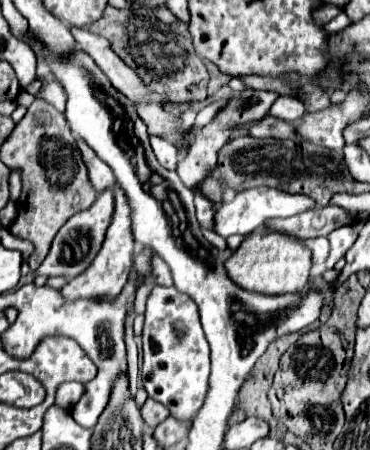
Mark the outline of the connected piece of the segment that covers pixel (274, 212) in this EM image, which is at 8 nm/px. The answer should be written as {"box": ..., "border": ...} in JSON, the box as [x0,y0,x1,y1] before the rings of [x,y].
{"box":[214,186,316,238],"border":[[[266,186],[252,188],[252,190],[236,194],[236,198],[230,204],[222,204],[218,208],[218,212],[216,212],[216,230],[214,232],[222,238],[228,238],[232,234],[246,236],[246,234],[254,232],[256,228],[260,228],[270,218],[288,218],[288,216],[300,214],[304,210],[310,210],[314,204],[316,202],[312,198],[304,196],[304,194],[286,194],[286,192],[280,192],[276,188],[266,188]]]}

